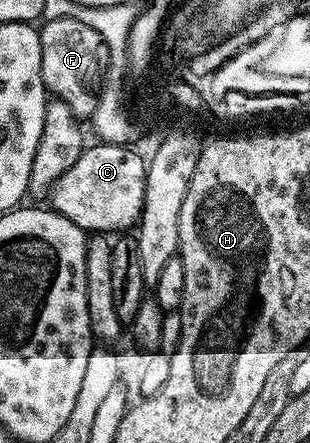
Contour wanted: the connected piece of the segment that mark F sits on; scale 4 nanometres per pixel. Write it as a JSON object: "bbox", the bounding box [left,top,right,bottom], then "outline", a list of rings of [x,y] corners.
{"bbox":[40,17,104,118],"outline":[[[71,17],[47,21],[40,29],[40,59],[47,94],[66,103],[74,117],[93,118],[100,96],[99,90],[94,90],[94,84],[98,81],[98,68],[104,65],[104,46],[100,35],[96,35],[92,27]]]}

